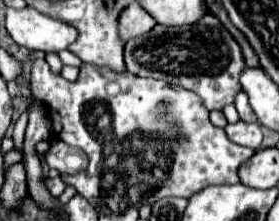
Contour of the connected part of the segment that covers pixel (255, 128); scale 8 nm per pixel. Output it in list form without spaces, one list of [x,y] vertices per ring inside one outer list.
[[[239,120],[235,124],[227,124],[225,132],[235,144],[241,144],[241,146],[247,146],[247,148],[253,148],[253,150],[259,150],[259,146],[261,146],[263,134],[261,134],[261,124],[259,122]]]

